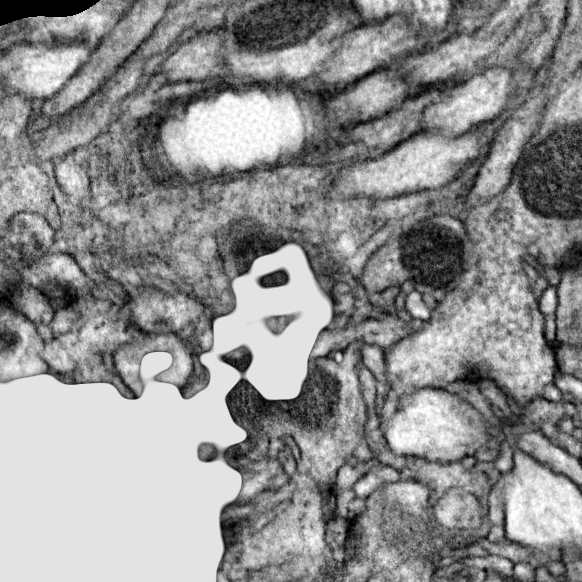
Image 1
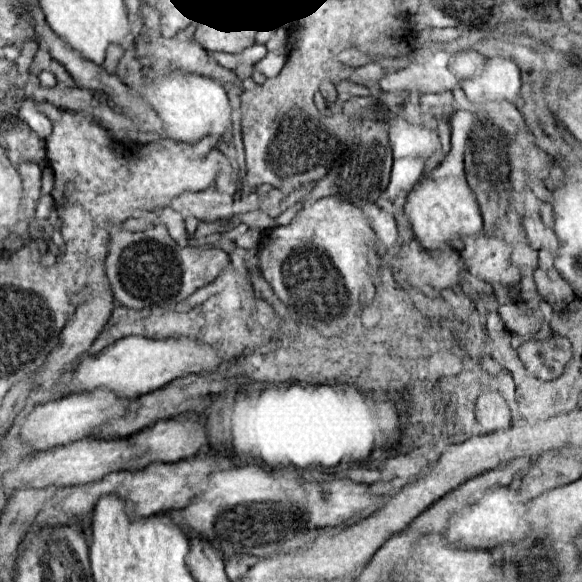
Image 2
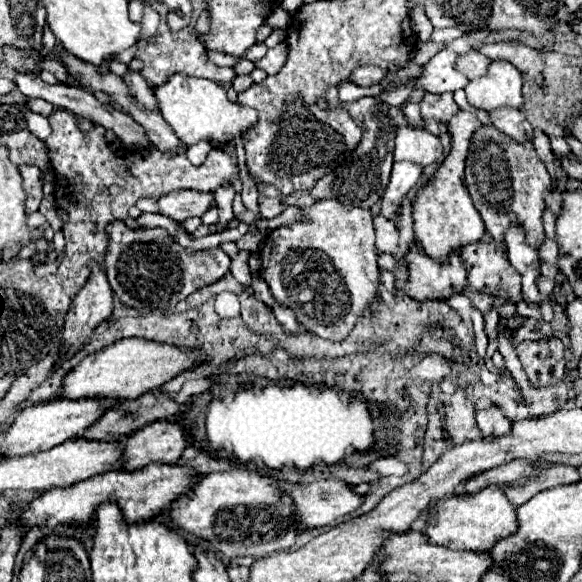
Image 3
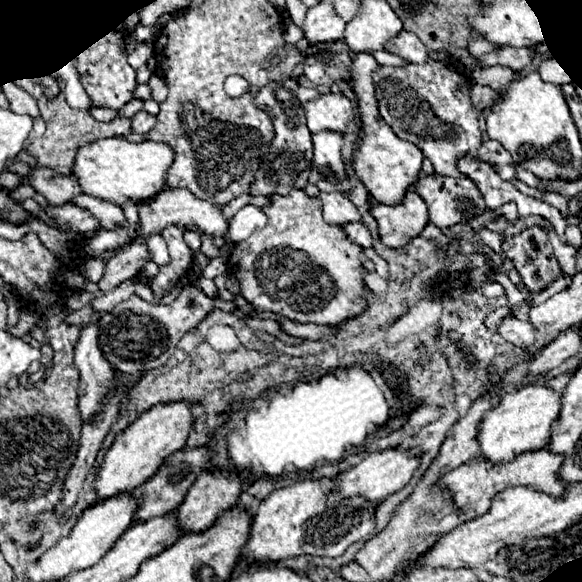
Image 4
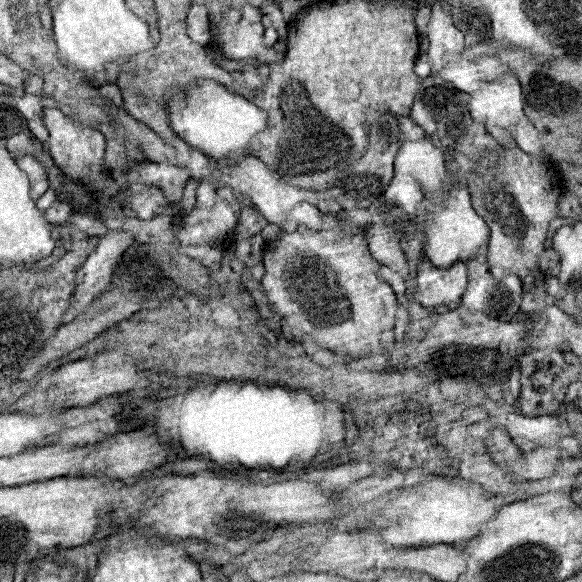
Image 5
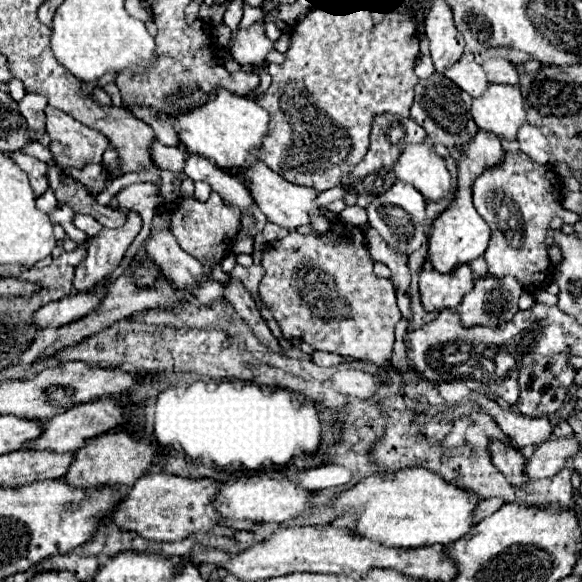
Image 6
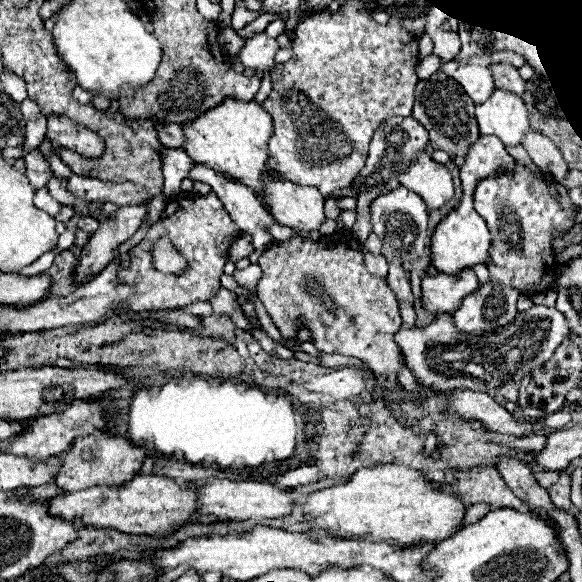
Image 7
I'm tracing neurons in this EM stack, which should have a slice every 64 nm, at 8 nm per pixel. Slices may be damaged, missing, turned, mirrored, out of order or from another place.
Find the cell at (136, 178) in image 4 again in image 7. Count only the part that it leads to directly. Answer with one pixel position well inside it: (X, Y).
(233, 139)

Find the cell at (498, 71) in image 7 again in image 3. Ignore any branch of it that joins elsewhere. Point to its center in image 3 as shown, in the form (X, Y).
(474, 64)

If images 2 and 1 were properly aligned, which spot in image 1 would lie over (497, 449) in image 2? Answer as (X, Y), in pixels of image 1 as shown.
(61, 135)

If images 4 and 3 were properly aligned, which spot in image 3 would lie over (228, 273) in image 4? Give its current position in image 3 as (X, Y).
(259, 255)

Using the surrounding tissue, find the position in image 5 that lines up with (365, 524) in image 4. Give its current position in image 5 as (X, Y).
(274, 540)

